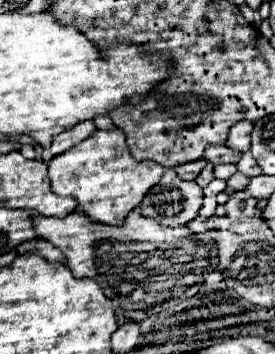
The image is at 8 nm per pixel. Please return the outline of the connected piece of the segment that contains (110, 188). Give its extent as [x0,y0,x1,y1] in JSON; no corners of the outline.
[48,129,164,225]

